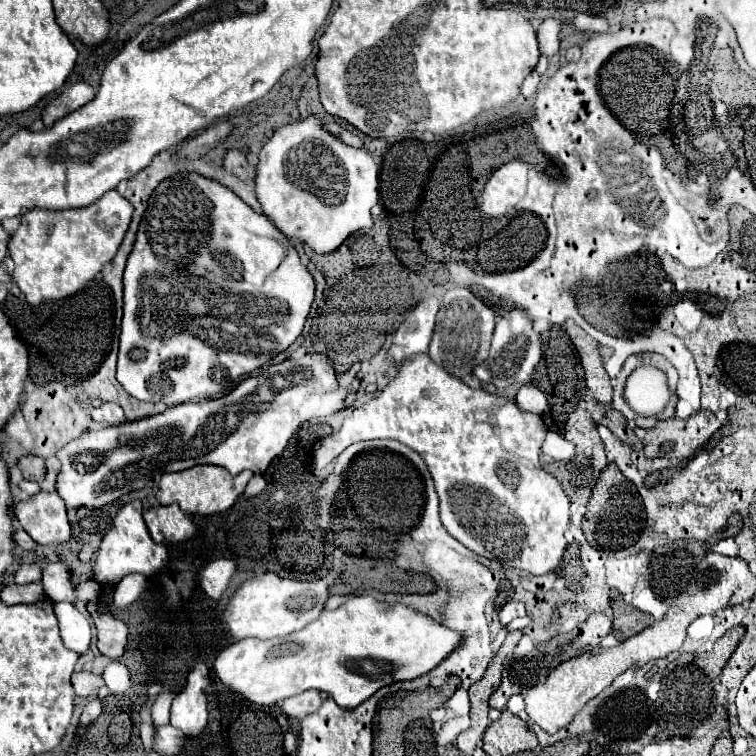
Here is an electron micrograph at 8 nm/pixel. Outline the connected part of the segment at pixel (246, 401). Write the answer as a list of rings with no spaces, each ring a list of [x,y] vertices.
[[[310,353],[302,359],[288,359],[278,365],[264,367],[260,373],[244,379],[234,391],[220,399],[174,405],[168,407],[164,413],[144,417],[134,423],[86,431],[58,451],[58,459],[62,463],[62,471],[56,481],[58,495],[64,499],[68,509],[104,507],[130,491],[142,489],[150,479],[154,479],[156,473],[162,475],[166,471],[182,471],[202,463],[226,467],[232,475],[234,467],[256,469],[264,473],[272,459],[276,459],[284,451],[288,441],[300,431],[306,421],[342,409],[344,397],[346,391],[342,391],[336,381],[334,361],[324,353]]]

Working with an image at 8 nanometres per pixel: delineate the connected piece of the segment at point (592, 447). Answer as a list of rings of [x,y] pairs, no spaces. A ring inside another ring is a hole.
[[[576,409],[576,411],[570,413],[570,417],[566,421],[564,437],[576,445],[576,453],[574,453],[572,461],[556,461],[556,463],[550,463],[550,465],[546,465],[546,471],[552,473],[560,481],[564,493],[570,497],[572,503],[586,505],[588,499],[590,499],[590,493],[592,493],[592,489],[594,489],[594,485],[598,481],[600,471],[608,465],[606,453],[604,453],[604,443],[602,443],[600,435],[598,435],[596,423],[582,409]]]

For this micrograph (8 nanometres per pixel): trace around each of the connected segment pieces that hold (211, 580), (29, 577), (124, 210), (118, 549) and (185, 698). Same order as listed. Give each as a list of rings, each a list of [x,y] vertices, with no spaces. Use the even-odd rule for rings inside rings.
[[[232,559],[208,561],[204,567],[198,569],[198,585],[206,591],[208,597],[220,599],[234,571],[236,571],[236,563]]]
[[[24,565],[16,571],[16,583],[18,585],[26,585],[32,581],[40,581],[40,569],[38,565]]]
[[[112,189],[106,195],[102,195],[96,203],[92,203],[90,207],[84,207],[84,209],[50,211],[50,209],[36,207],[36,209],[30,209],[24,215],[20,215],[20,227],[10,237],[8,253],[14,261],[12,277],[18,283],[18,287],[22,289],[22,293],[26,295],[26,301],[30,305],[40,305],[42,301],[66,299],[66,297],[74,295],[76,291],[84,289],[100,273],[102,265],[108,263],[116,255],[116,251],[128,231],[132,211],[134,211],[134,207],[128,203],[128,199],[124,199],[116,189]]]
[[[134,499],[118,511],[112,529],[104,535],[100,551],[94,561],[94,579],[100,585],[114,585],[130,573],[142,573],[150,577],[162,571],[168,565],[168,561],[170,557],[168,557],[166,545],[156,545],[148,535],[146,523],[142,519],[142,501]]]
[[[198,661],[188,675],[188,687],[174,697],[170,709],[170,725],[186,737],[198,737],[208,721],[204,687],[208,685],[208,665]]]

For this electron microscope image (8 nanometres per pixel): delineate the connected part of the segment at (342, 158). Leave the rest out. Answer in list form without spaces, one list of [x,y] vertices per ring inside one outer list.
[[[308,115],[300,121],[282,125],[274,131],[258,157],[258,201],[264,209],[264,215],[268,215],[274,225],[288,235],[288,239],[296,237],[302,243],[308,243],[316,253],[330,253],[340,247],[350,233],[372,227],[370,209],[378,203],[378,165],[366,149],[354,149],[326,131],[320,117]]]

